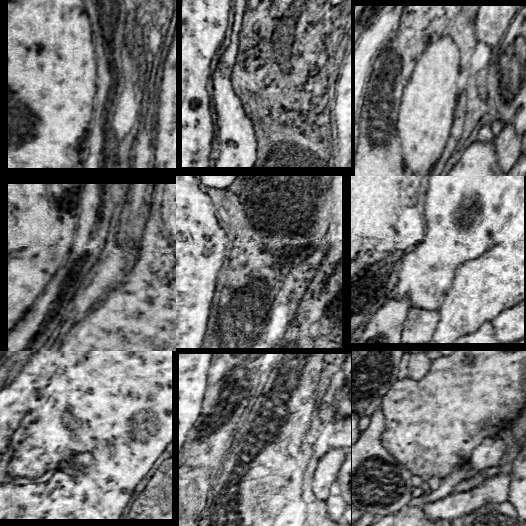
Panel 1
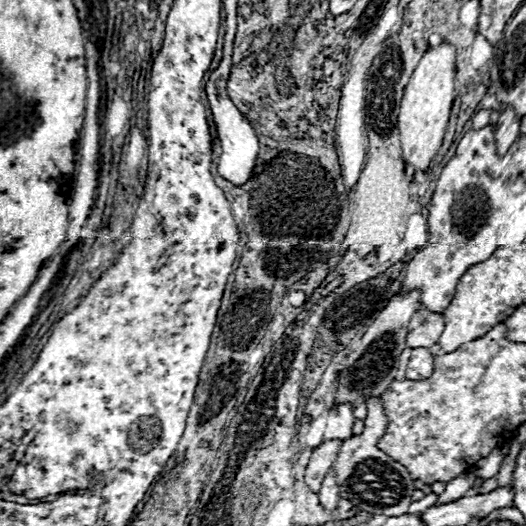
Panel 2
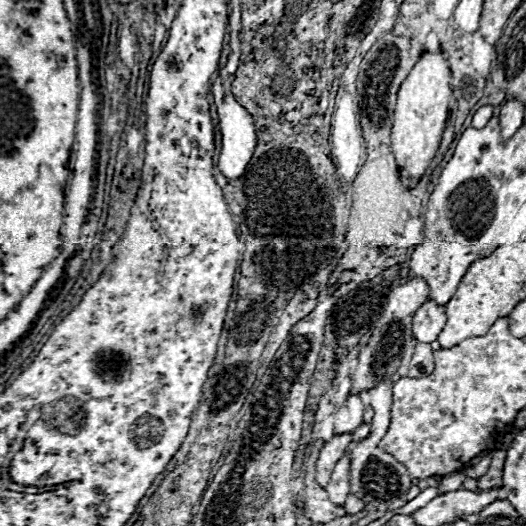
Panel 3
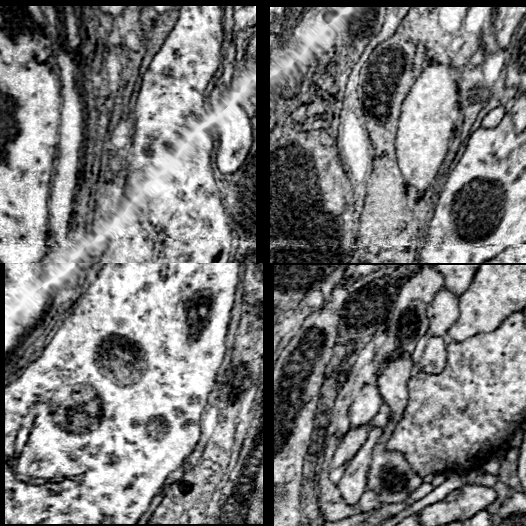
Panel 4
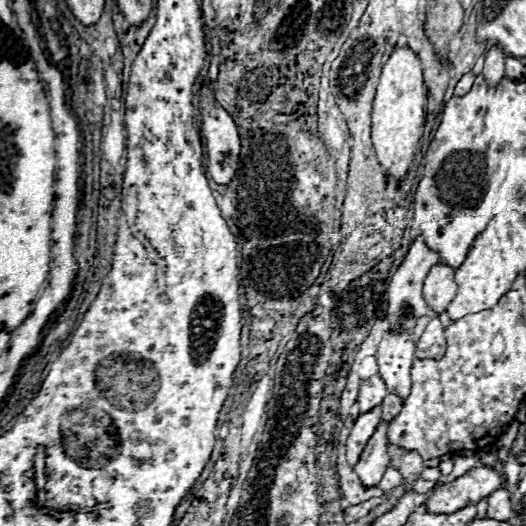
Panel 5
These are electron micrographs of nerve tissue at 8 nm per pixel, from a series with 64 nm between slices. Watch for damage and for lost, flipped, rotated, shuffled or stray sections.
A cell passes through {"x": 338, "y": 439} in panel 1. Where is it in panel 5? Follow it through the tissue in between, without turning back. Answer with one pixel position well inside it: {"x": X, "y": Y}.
{"x": 373, "y": 392}

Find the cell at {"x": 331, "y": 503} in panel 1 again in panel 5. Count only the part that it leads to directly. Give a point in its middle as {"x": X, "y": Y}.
{"x": 374, "y": 463}

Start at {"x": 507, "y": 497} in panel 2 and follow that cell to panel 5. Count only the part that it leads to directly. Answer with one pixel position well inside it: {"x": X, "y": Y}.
{"x": 477, "y": 484}

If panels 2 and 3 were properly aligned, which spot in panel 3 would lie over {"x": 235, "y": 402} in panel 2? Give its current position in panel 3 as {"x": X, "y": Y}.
{"x": 241, "y": 403}

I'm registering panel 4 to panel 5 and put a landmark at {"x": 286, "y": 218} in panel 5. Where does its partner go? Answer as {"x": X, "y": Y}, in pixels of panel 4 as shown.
{"x": 302, "y": 224}

